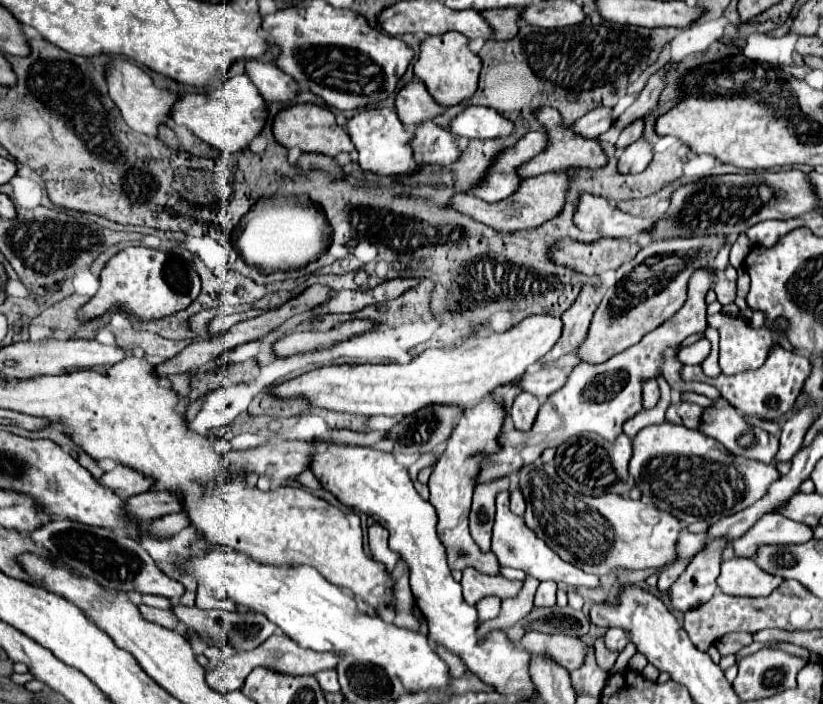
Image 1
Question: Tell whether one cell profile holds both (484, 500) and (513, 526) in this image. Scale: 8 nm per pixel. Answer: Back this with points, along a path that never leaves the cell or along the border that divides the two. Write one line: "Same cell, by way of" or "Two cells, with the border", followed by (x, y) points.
Two cells, with the border (490, 550), (494, 518), (496, 515), (495, 497), (497, 496), (497, 493), (500, 493), (501, 491), (510, 490)

